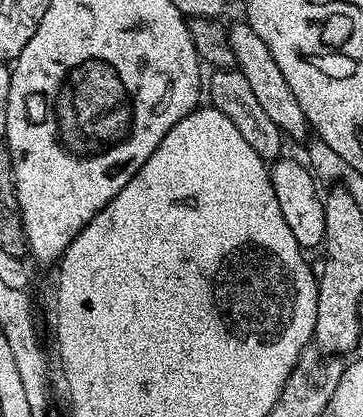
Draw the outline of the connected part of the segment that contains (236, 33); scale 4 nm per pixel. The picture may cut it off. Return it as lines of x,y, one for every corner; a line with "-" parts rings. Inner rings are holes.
239,22
229,27
229,46
232,48
235,67
244,74
248,81
248,86
255,93
259,100
259,105
263,107
264,114
268,115
270,121
275,122
283,135
300,140
306,134
309,135
310,127
304,118
304,112
300,110
296,102
296,96
289,89
288,82
284,79
284,74
280,71
280,66
272,59
272,52
268,49
256,32
252,30
250,24

